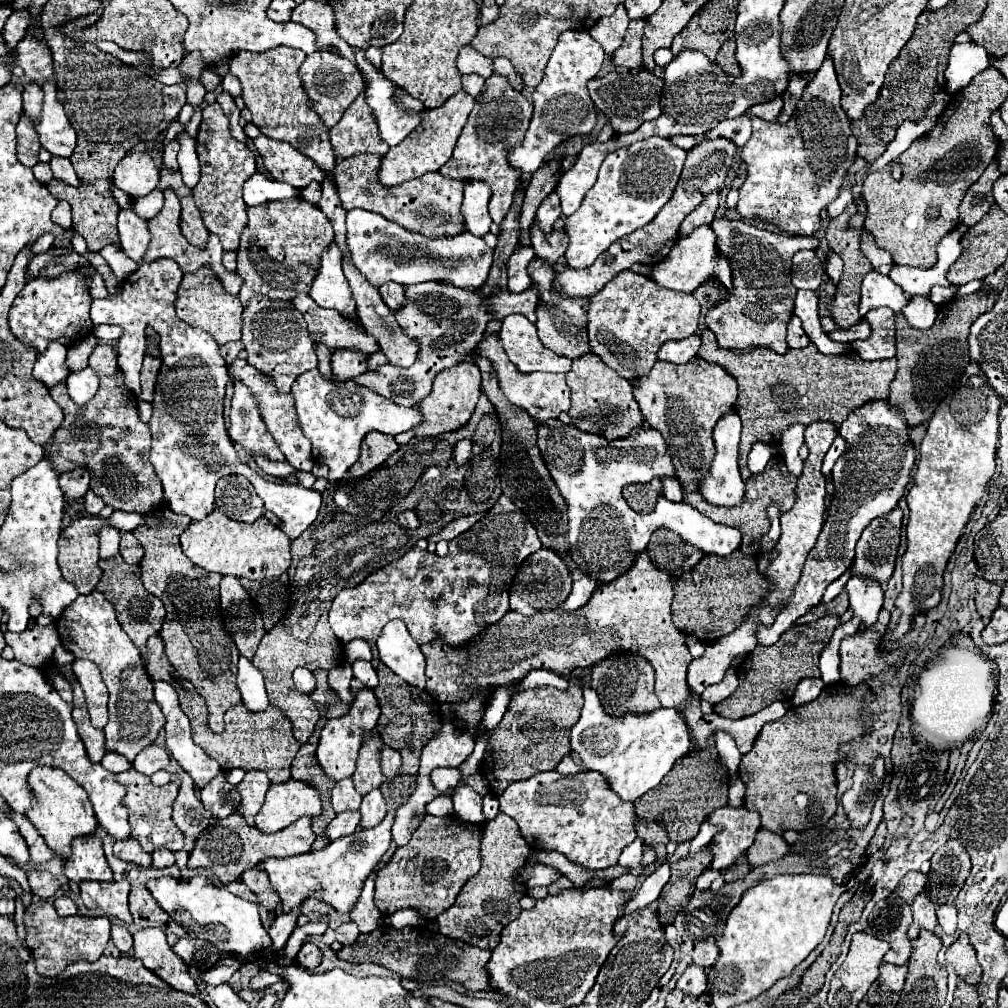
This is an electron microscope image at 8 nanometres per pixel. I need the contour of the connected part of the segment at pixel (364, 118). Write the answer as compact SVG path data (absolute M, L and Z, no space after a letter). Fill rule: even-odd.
M363 93L349 105L341 121L329 129L329 139L335 157L353 157L357 153L385 155L389 145L381 141L375 119L365 103Z

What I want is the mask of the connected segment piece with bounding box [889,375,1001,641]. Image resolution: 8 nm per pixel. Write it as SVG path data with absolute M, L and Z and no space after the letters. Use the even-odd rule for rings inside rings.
M973 375L957 389L955 401L957 403L947 403L945 409L935 411L929 419L919 449L921 457L913 477L913 487L905 497L911 513L907 521L907 551L903 555L903 591L895 601L903 615L897 629L889 635L889 641L903 637L917 613L939 605L945 565L969 521L969 515L995 473L999 397L985 385L981 375Z

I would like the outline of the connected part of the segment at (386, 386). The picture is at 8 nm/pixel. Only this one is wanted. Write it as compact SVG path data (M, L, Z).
M419 283L419 285L405 287L405 297L407 297L407 303L399 311L395 311L395 319L399 321L399 327L409 337L419 341L417 361L411 367L393 369L391 375L383 373L383 365L381 365L375 371L367 371L355 377L359 385L373 389L375 393L403 407L415 407L417 403L421 403L431 393L435 375L447 367L461 363L477 347L477 343L483 339L485 325L491 317L503 319L511 313L521 313L531 323L535 323L537 319L535 311L539 305L537 285L535 289L529 287L523 293L509 293L509 291L499 293L497 291L493 293L493 297L481 297L479 293L457 289L445 283Z

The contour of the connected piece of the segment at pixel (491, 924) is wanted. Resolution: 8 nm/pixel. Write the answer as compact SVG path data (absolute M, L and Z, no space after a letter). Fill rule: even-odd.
M499 813L495 819L481 825L481 869L459 891L451 909L437 917L439 933L479 949L495 949L499 945L499 933L505 925L519 917L519 899L527 893L527 887L515 879L515 873L527 863L531 847L521 837L517 823L511 817Z

